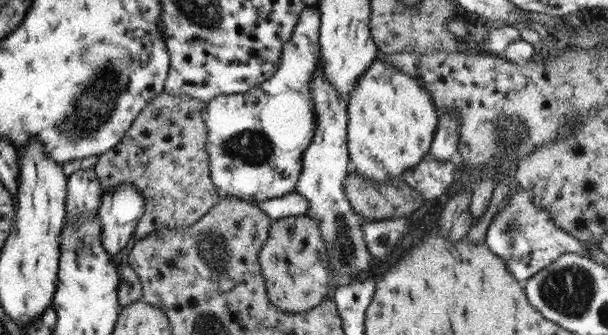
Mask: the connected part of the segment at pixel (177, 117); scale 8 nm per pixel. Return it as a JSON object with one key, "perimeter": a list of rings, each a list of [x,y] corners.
{"perimeter":[[[161,90],[137,114],[123,139],[113,149],[98,156],[92,170],[99,183],[99,188],[101,188],[101,195],[107,190],[112,191],[121,184],[131,184],[143,196],[145,210],[135,223],[132,239],[145,237],[157,228],[173,230],[173,228],[191,226],[219,201],[218,191],[210,180],[209,159],[207,159],[207,151],[205,151],[206,131],[203,118],[205,108],[205,101],[199,101],[187,95],[169,95]]]}

